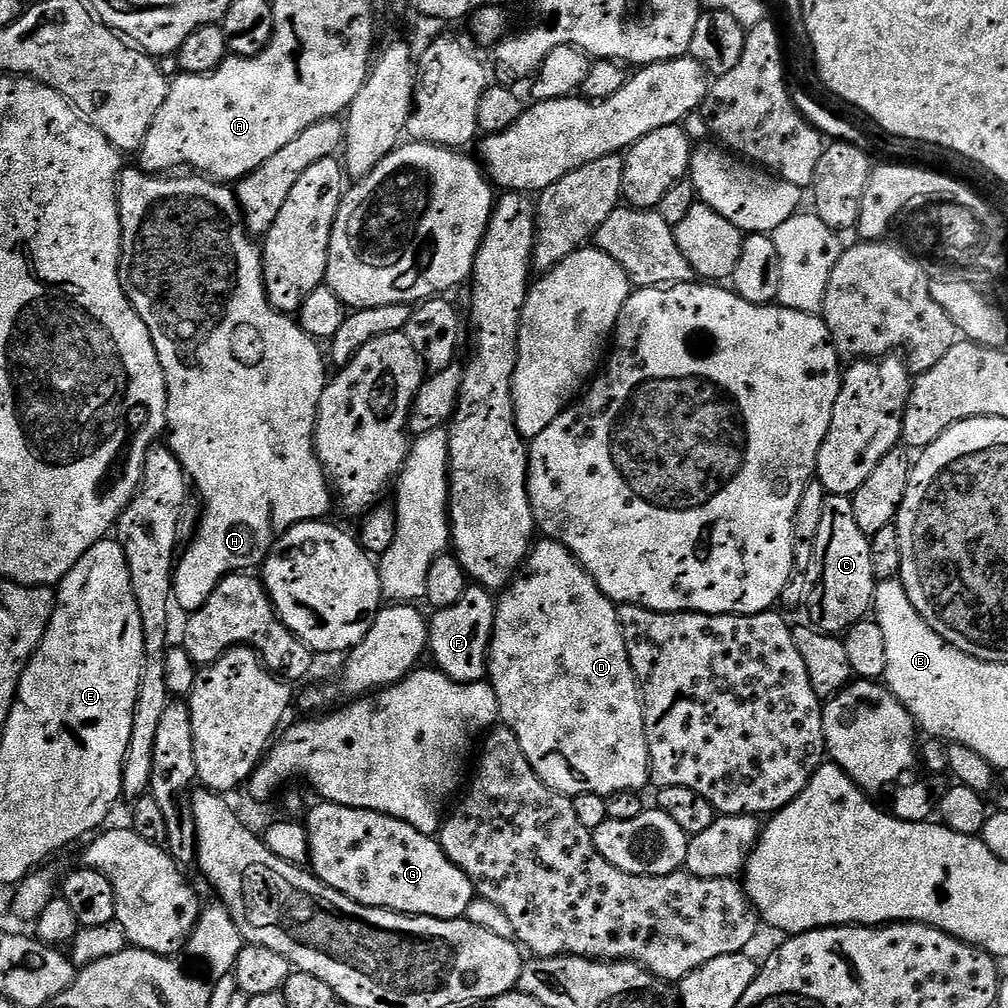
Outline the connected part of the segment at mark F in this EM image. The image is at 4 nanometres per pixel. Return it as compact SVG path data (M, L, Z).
M469 586L462 598L454 602L454 606L435 609L428 620L427 651L432 652L435 667L445 672L454 682L459 684L478 684L488 675L488 644L492 640L492 631L496 621L497 597L489 589L479 586Z

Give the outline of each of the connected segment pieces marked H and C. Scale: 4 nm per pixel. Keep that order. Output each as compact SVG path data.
M139 166L132 168L125 167L120 173L120 183L118 185L118 195L120 197L120 281L124 287L126 298L134 306L134 310L138 310L138 318L142 318L142 322L146 322L146 330L150 330L150 338L154 342L154 350L158 354L158 362L164 371L166 378L166 386L168 387L168 422L166 425L166 444L172 449L172 452L178 458L178 462L184 468L184 473L188 475L189 481L200 491L200 500L204 503L204 517L200 520L200 525L196 528L196 537L192 540L192 545L188 549L179 553L178 559L174 565L172 573L172 595L174 604L177 609L180 608L184 614L197 612L202 606L202 602L206 602L206 598L210 598L210 594L214 594L214 590L218 586L218 582L222 582L222 578L226 578L231 572L242 572L252 570L255 566L263 565L264 560L268 557L269 552L275 544L283 538L294 526L304 524L307 520L324 520L327 517L327 512L334 508L334 492L330 487L330 481L327 472L324 471L320 455L316 452L316 415L320 409L320 399L326 387L326 379L324 380L324 365L326 359L318 352L316 341L313 340L310 334L306 334L306 330L302 330L299 323L289 313L279 312L275 306L268 301L268 295L264 289L264 257L262 248L259 243L250 235L248 228L244 225L244 214L240 210L240 202L236 199L235 191L227 183L209 180L206 176L199 174L149 174L142 171Z
M829 495L825 499L815 546L818 575L807 602L812 608L811 623L821 632L843 634L873 611L878 583L874 566L870 566L870 538L858 530L851 496Z

